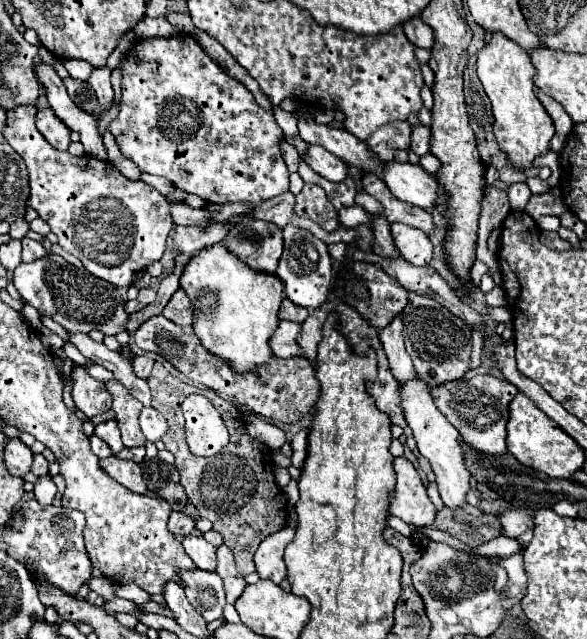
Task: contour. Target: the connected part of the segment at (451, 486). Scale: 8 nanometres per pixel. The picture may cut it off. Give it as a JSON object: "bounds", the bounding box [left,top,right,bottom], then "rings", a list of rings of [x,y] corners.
{"bounds":[400,378,470,510],"rings":[[[412,378],[412,380],[400,384],[400,406],[402,406],[404,418],[408,422],[408,428],[412,428],[418,452],[430,462],[430,466],[436,474],[436,486],[440,490],[440,496],[442,496],[444,504],[448,508],[454,508],[454,510],[460,508],[460,504],[466,502],[466,492],[470,490],[470,482],[468,482],[470,474],[464,466],[460,432],[436,408],[428,386],[420,378]]]}

